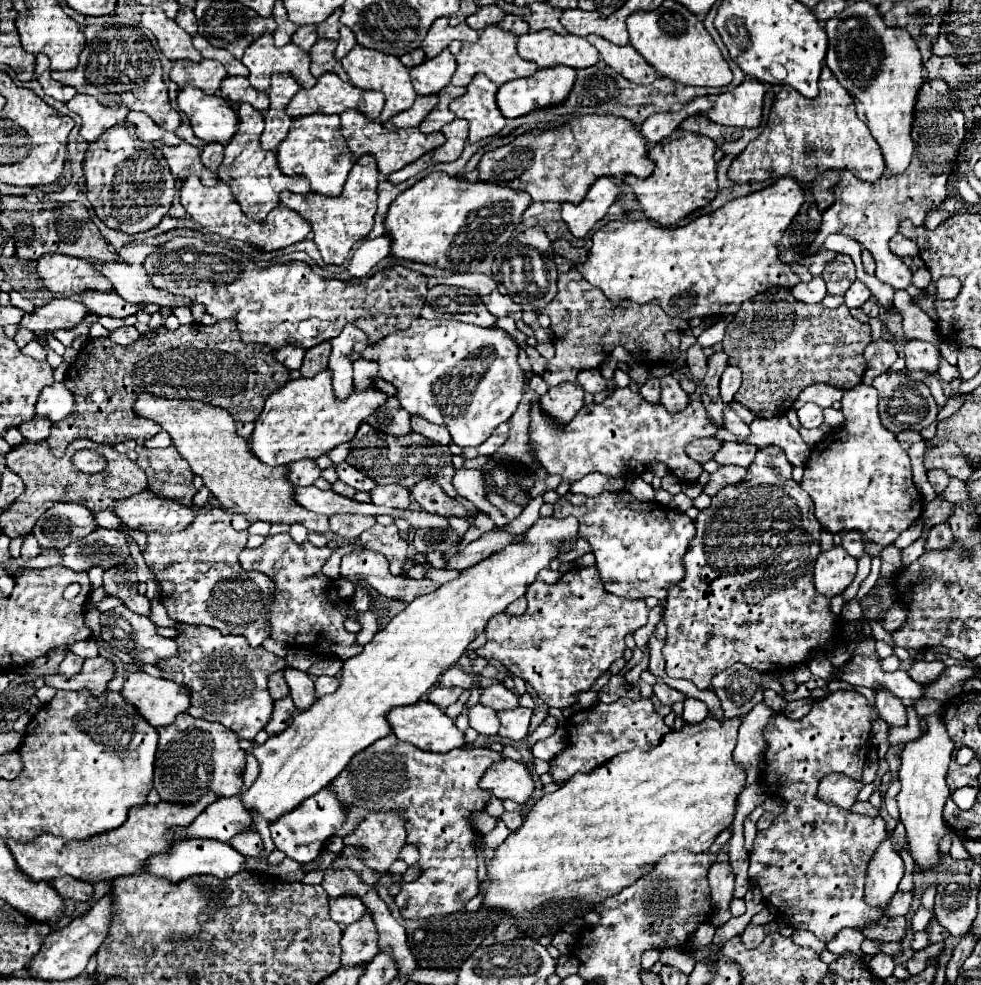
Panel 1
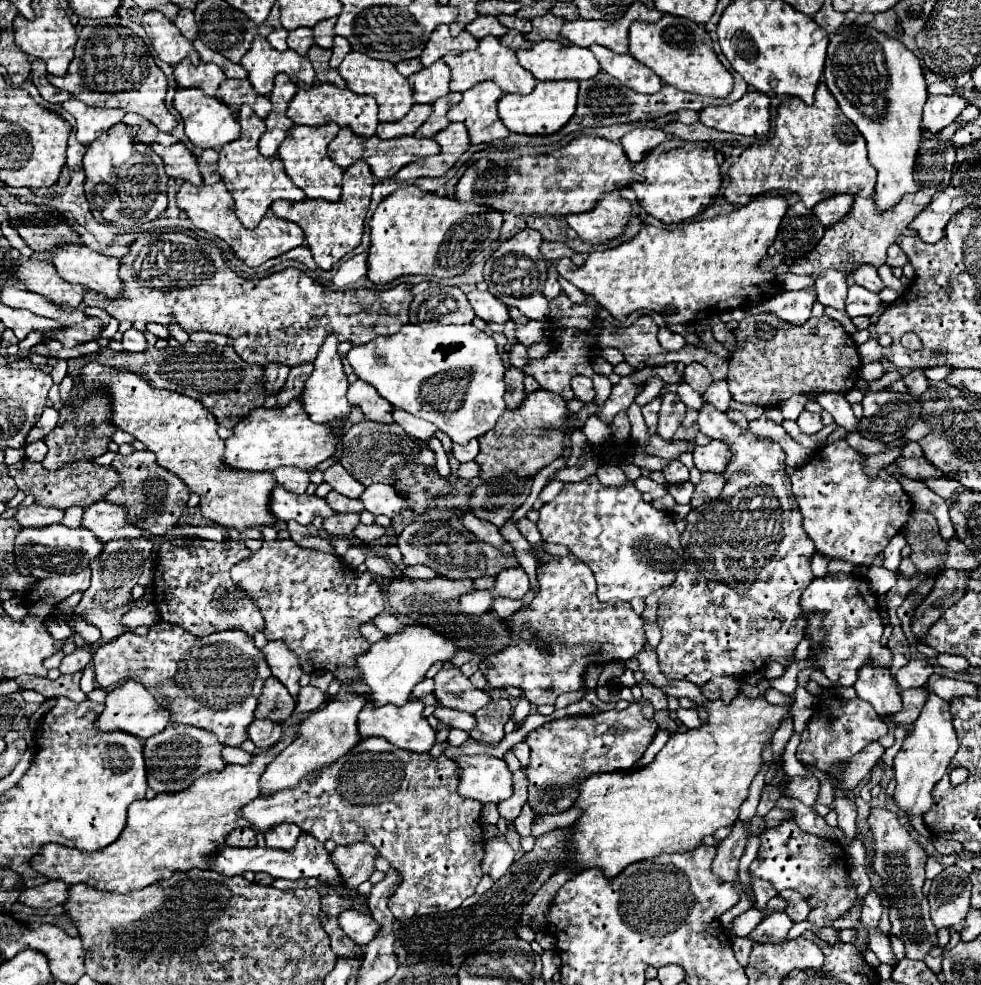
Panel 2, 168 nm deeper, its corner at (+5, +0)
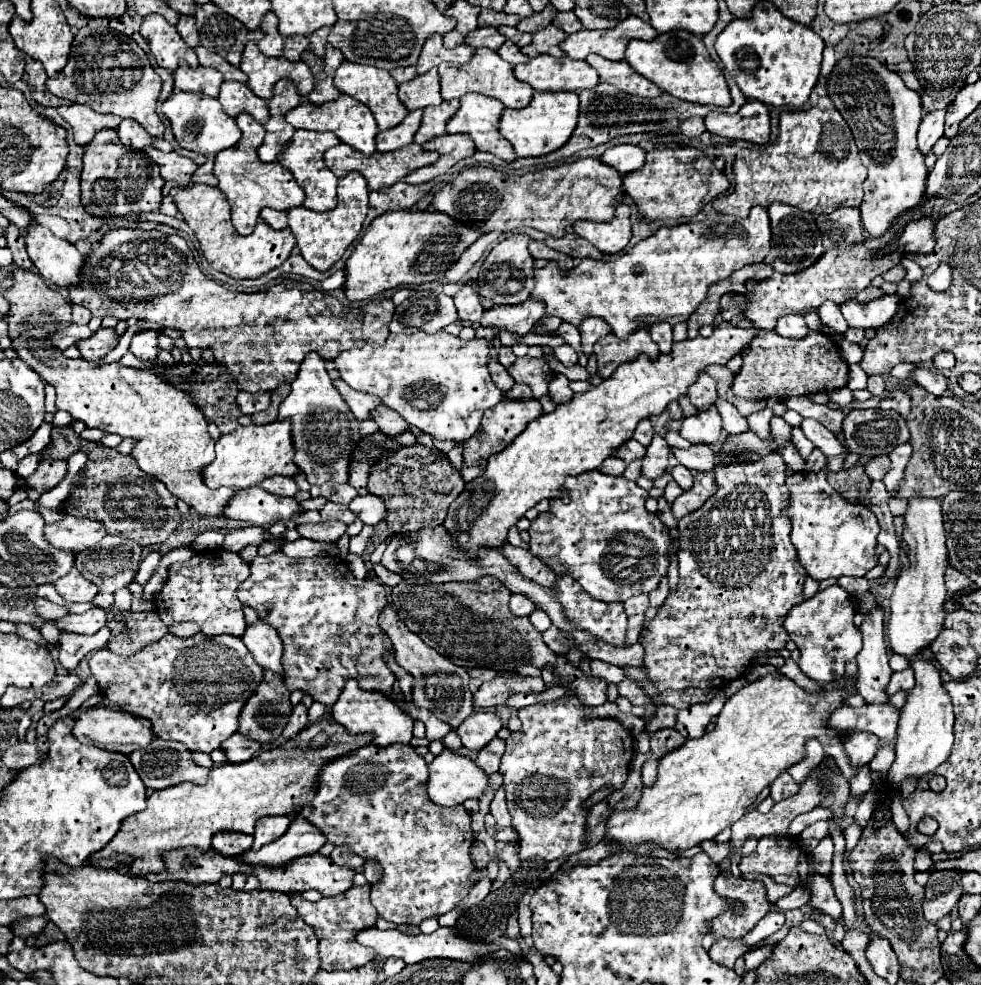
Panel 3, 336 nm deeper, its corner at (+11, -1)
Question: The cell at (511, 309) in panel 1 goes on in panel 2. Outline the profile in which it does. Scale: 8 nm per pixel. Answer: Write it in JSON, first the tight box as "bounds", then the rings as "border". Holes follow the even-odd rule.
{"bounds":[467,290,509,324],"border":[[[473,290],[467,294],[467,300],[473,308],[473,312],[485,320],[485,322],[499,322],[499,324],[505,324],[509,320],[509,312],[507,312],[507,306],[495,298],[493,294],[489,292],[479,292],[479,290]]]}

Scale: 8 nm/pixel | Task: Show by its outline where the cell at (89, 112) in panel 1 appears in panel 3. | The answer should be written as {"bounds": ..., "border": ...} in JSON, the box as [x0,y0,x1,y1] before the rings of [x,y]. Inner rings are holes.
{"bounds":[57,103,121,145],"border":[[[79,103],[61,105],[57,107],[57,111],[71,125],[73,139],[77,145],[87,145],[95,137],[97,131],[107,129],[107,127],[117,129],[117,125],[121,123],[121,117],[117,115],[101,115],[93,111],[91,107],[79,105]]]}

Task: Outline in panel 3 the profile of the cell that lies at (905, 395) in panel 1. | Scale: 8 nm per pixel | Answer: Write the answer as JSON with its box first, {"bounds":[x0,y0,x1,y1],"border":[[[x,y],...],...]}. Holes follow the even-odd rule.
{"bounds":[843,409,909,455],"border":[[[851,409],[843,421],[845,447],[859,455],[885,455],[909,441],[907,421],[893,409]]]}

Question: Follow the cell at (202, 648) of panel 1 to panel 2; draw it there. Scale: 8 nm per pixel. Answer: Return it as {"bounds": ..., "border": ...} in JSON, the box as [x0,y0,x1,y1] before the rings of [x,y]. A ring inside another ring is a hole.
{"bounds":[93,620,271,746],"border":[[[159,620],[155,626],[151,626],[147,636],[125,632],[117,640],[101,644],[99,650],[95,650],[93,654],[93,666],[95,666],[95,682],[99,682],[101,688],[105,690],[113,688],[125,682],[127,678],[137,680],[145,688],[149,688],[149,692],[153,692],[157,704],[161,704],[171,712],[173,724],[197,726],[207,732],[213,732],[217,740],[221,740],[221,744],[225,746],[241,746],[247,740],[247,726],[255,718],[253,712],[257,706],[257,698],[261,694],[263,682],[271,676],[265,658],[253,644],[253,636],[241,630],[227,630],[199,638],[191,636],[181,626],[169,624],[165,620]]]}

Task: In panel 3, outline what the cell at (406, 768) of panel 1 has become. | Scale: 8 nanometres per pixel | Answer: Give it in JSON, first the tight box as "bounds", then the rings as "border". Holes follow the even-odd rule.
{"bounds":[295,745,475,925],"border":[[[365,745],[353,753],[327,761],[317,775],[313,801],[295,813],[295,817],[315,825],[329,843],[349,845],[363,859],[377,861],[383,867],[381,883],[371,887],[371,903],[379,917],[395,925],[419,925],[427,917],[443,915],[451,911],[463,897],[467,897],[475,885],[471,881],[475,865],[469,859],[471,847],[475,843],[471,815],[463,805],[455,805],[451,809],[435,805],[427,797],[427,779],[427,763],[411,745]]]}

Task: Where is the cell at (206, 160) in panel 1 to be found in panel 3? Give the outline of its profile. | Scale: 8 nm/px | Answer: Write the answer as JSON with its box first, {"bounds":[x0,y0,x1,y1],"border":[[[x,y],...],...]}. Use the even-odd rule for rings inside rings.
{"bounds":[193,157,217,187],"border":[[[211,157],[207,159],[207,163],[197,167],[197,171],[193,173],[193,183],[207,183],[211,187],[217,187],[217,177],[213,175],[213,159]]]}

